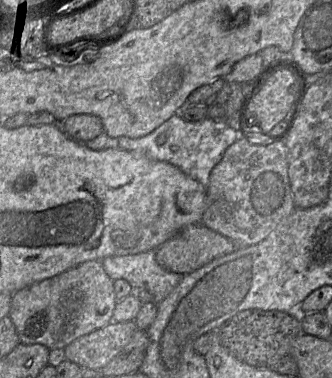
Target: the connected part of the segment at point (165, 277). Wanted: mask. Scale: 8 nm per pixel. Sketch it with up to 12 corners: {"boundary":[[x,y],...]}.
{"boundary":[[154,250],[106,257],[112,280],[161,302],[184,276],[159,266]]}

